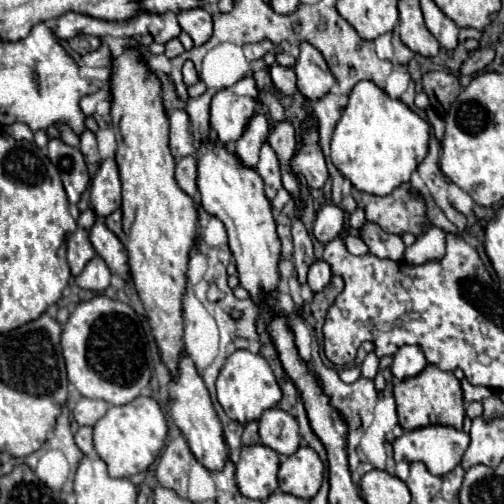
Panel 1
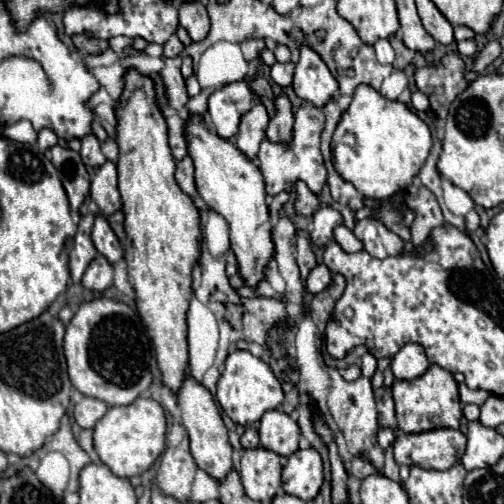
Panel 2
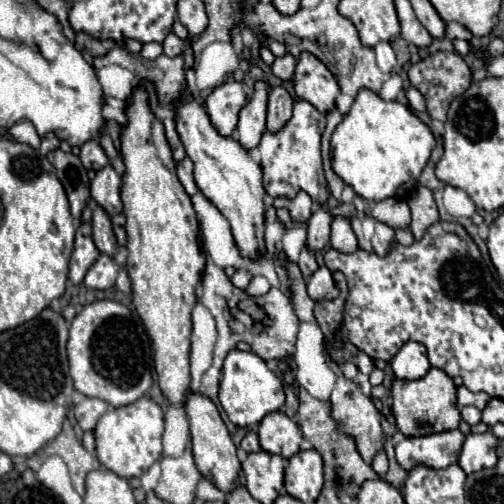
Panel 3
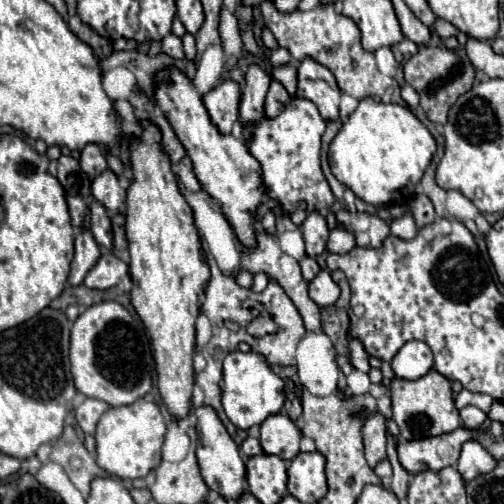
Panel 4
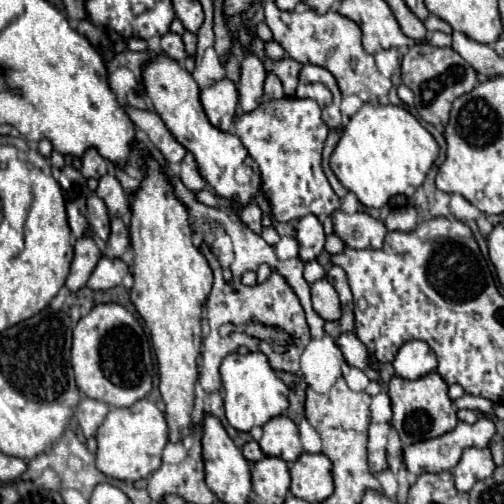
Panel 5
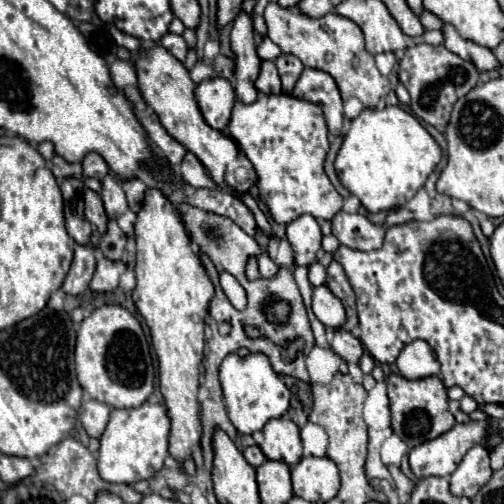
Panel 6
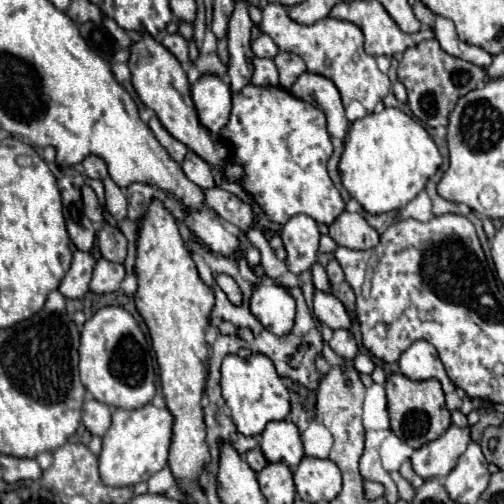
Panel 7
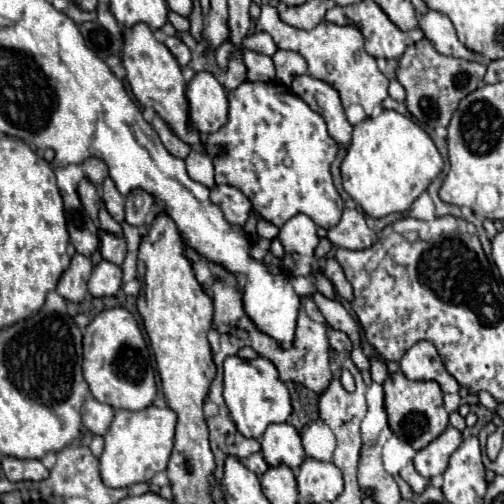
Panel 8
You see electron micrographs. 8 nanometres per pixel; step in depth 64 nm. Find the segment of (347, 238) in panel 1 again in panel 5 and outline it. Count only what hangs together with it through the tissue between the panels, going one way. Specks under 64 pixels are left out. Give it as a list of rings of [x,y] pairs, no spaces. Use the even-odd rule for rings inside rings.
[[[330,234],[330,236],[326,238],[326,244],[324,244],[324,250],[326,250],[326,252],[330,252],[330,254],[340,254],[344,248],[346,248],[346,244],[340,240],[340,236]]]

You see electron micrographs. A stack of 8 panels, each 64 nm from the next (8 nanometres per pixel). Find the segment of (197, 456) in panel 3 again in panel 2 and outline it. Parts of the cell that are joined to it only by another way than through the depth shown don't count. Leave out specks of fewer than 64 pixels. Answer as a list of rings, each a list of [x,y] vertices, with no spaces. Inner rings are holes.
[[[186,374],[186,380],[176,396],[180,410],[182,410],[182,424],[188,430],[190,436],[190,450],[192,456],[198,464],[200,470],[204,470],[208,476],[212,476],[214,480],[224,480],[224,476],[228,476],[228,472],[234,468],[232,462],[232,446],[228,442],[228,430],[220,418],[220,412],[212,400],[212,394],[198,384],[190,374]]]

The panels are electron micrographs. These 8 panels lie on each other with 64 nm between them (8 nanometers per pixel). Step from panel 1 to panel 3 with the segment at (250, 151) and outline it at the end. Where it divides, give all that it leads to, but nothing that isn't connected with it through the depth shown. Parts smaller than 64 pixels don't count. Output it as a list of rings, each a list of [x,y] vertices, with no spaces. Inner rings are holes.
[[[258,80],[254,84],[254,92],[248,98],[246,106],[240,110],[238,120],[238,142],[250,150],[260,142],[262,132],[266,130],[266,98],[268,98],[268,82]]]

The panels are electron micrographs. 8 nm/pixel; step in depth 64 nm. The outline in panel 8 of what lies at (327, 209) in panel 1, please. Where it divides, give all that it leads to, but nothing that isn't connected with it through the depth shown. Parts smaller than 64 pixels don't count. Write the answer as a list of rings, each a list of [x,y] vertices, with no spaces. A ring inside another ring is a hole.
[[[296,214],[280,228],[278,240],[286,250],[284,268],[294,276],[308,276],[314,262],[314,248],[318,246],[316,224],[308,216]]]

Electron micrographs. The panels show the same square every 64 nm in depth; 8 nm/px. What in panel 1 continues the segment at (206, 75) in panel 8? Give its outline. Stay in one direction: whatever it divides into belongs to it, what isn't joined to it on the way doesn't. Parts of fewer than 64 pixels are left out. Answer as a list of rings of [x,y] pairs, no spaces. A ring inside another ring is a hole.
[[[246,76],[240,82],[216,92],[210,102],[210,124],[222,144],[238,140],[246,122],[254,114],[258,88],[254,78]]]

